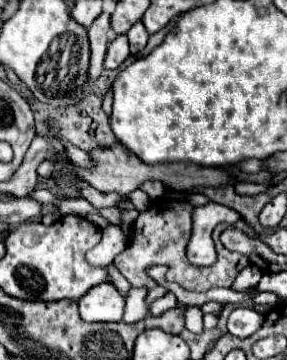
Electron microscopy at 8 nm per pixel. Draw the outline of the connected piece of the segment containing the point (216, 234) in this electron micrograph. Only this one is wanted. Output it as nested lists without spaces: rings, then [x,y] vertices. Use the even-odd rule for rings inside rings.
[[[157,200],[151,204],[151,208],[147,208],[145,212],[141,212],[133,224],[133,234],[131,234],[131,242],[127,244],[127,248],[115,256],[113,266],[131,282],[131,286],[135,288],[153,288],[153,278],[147,274],[147,270],[151,266],[157,264],[169,264],[169,272],[167,272],[167,280],[169,282],[177,282],[179,286],[183,286],[185,290],[193,290],[193,292],[201,292],[201,288],[209,288],[209,286],[223,286],[229,288],[231,282],[235,280],[235,276],[249,264],[249,260],[243,254],[231,252],[227,250],[220,241],[220,234],[227,228],[228,224],[219,224],[212,234],[212,238],[217,250],[217,264],[211,268],[195,268],[187,258],[185,258],[185,248],[187,242],[191,238],[191,230],[193,230],[193,206],[189,202],[179,202],[179,200]]]

